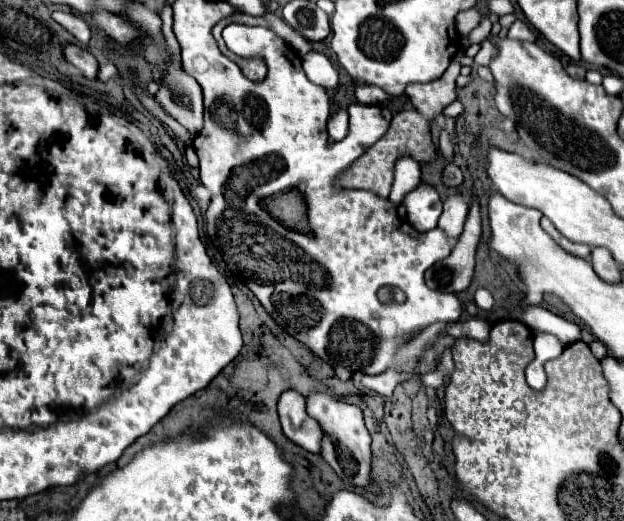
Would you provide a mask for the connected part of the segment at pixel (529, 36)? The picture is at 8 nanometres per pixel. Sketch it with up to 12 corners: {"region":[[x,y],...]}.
{"region":[[516,20],[508,36],[512,40],[536,40],[536,30]]}

